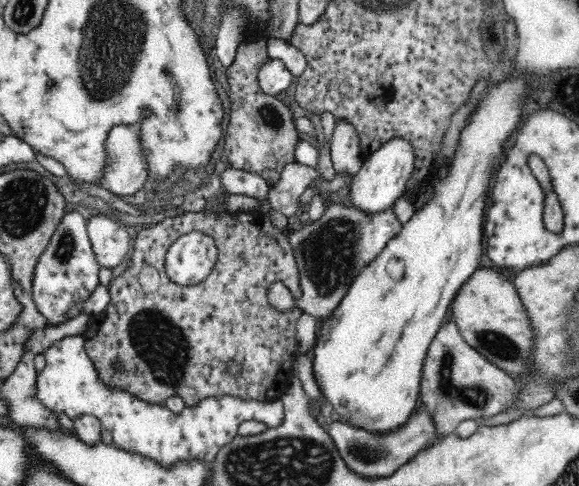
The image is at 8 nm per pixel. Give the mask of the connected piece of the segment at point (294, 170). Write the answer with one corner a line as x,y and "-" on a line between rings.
298,161
284,163
278,181
271,186
267,195
272,209
287,216
292,215
296,211
298,197
318,175
316,168

